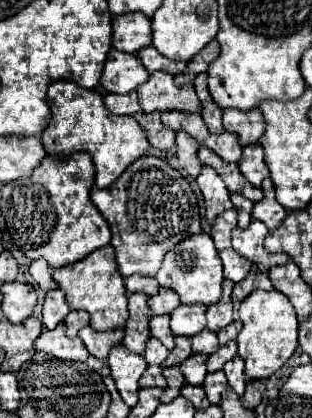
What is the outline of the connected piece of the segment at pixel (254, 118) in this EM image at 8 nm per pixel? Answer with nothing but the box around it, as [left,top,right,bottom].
[223,109,265,147]

